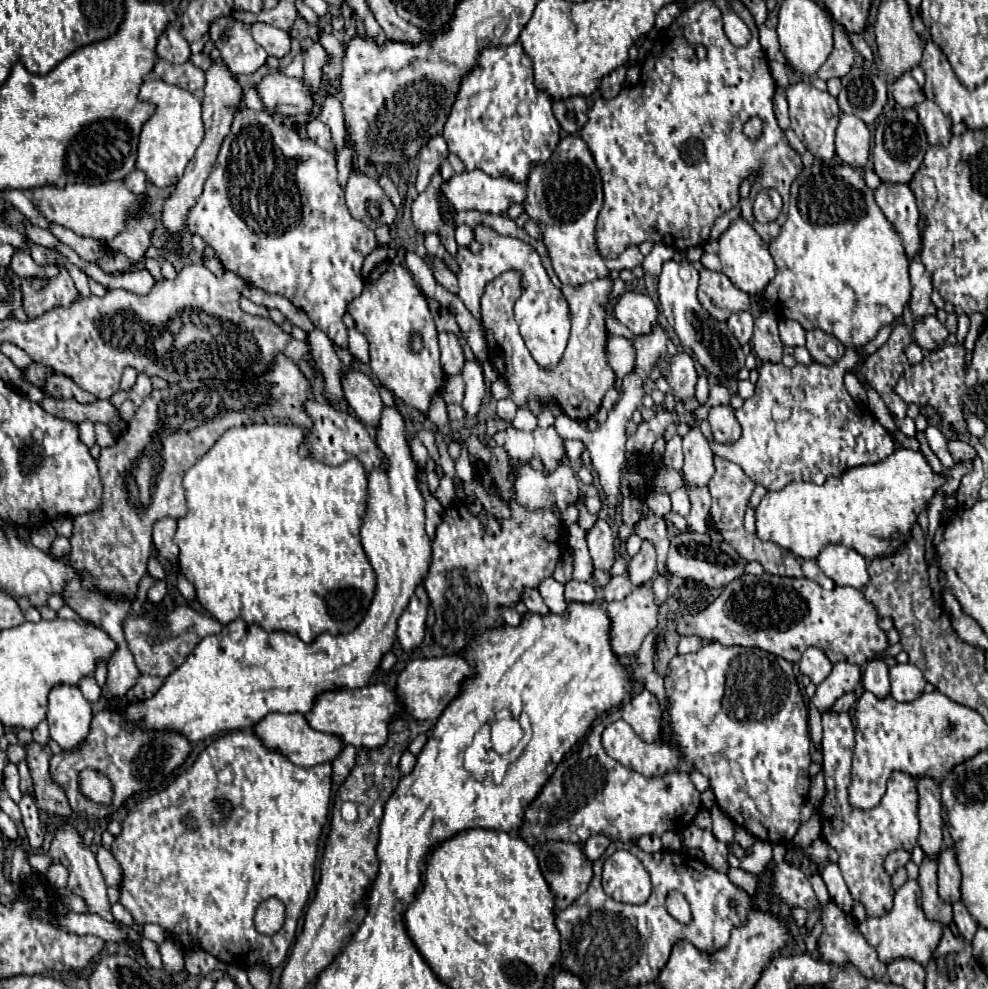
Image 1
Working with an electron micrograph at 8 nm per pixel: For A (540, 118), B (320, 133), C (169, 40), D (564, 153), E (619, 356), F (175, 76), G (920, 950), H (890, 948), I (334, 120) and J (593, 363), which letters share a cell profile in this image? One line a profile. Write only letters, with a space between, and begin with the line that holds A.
A
B
C
D
E
F
G H
I
J

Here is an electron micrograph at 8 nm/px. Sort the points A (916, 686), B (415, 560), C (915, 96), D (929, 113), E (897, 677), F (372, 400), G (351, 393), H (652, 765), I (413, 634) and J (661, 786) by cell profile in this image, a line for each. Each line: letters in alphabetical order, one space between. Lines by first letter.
A E
B
C
D
F G
H
I
J

